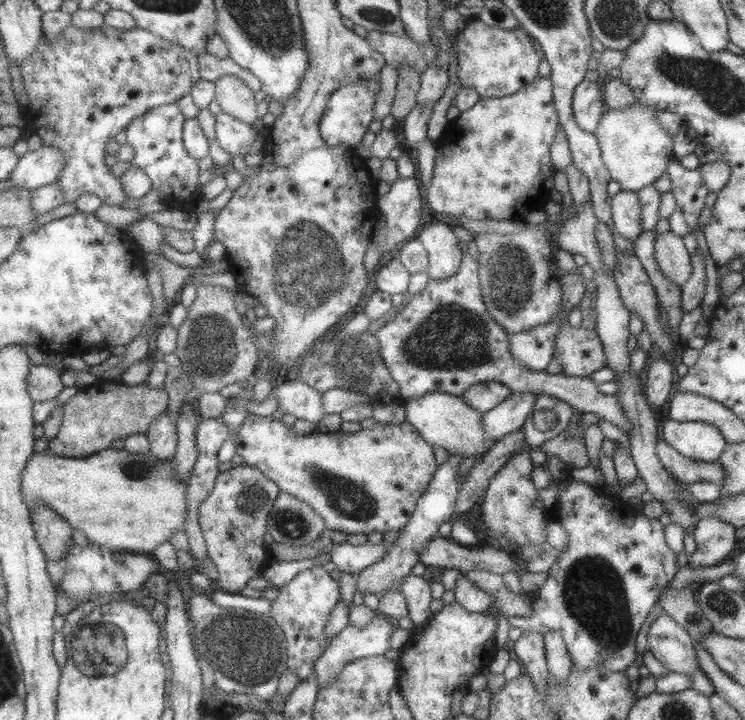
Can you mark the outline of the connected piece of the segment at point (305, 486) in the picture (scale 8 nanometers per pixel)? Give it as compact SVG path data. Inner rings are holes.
M248 414L244 419L243 424L239 426L238 433L234 438L236 446L236 454L241 456L244 463L254 465L259 470L265 473L267 478L275 481L282 492L295 495L297 498L303 499L305 502L313 505L313 508L322 514L322 517L326 519L327 529L338 530L344 533L354 534L371 534L371 532L389 532L389 530L403 530L407 523L411 520L415 509L418 507L420 498L426 493L427 485L434 478L434 473L437 472L437 464L433 460L433 448L427 443L427 440L421 435L421 432L415 428L414 424L405 420L400 425L376 423L372 429L361 429L357 433L349 434L342 430L335 432L323 432L317 430L308 435L301 435L295 432L295 428L291 425L285 424L281 419L275 419L272 415L260 416L257 414Z

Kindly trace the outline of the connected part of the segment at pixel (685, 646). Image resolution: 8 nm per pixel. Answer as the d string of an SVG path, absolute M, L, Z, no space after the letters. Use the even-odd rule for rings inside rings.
M662 612L651 622L646 647L665 669L685 674L695 692L707 698L714 694L711 681L699 671L695 642L669 615Z

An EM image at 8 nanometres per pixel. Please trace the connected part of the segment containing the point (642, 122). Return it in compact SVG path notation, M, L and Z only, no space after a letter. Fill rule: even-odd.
M633 103L625 108L609 109L600 116L592 132L601 149L601 161L610 173L610 180L619 183L621 191L637 190L652 185L667 167L672 154L672 138L655 116L651 105Z

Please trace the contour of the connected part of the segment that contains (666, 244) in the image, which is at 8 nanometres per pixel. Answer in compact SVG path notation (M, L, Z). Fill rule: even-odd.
M664 233L654 239L654 259L668 282L681 287L691 274L690 256L679 236Z

